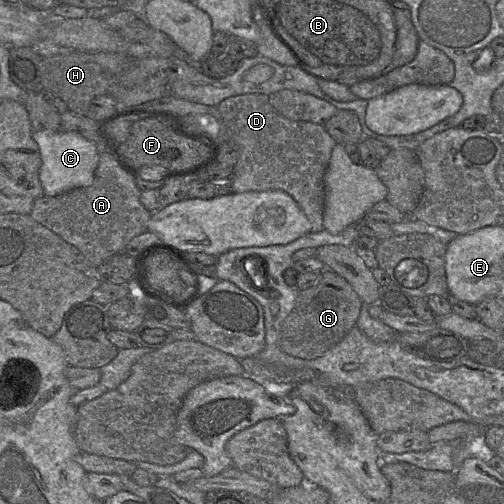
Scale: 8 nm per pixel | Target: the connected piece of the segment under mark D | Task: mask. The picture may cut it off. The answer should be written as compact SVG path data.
M242 94L224 99L217 109L223 118L229 139L239 149L239 158L234 166L231 186L233 193L248 191L283 190L299 205L311 224L311 232L320 232L323 227L325 208L324 175L328 168L332 150L337 144L323 125L294 121L280 115L269 103L266 94Z

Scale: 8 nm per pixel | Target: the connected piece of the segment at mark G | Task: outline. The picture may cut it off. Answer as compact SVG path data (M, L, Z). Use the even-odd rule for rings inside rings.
M325 269L315 286L299 291L294 308L281 325L280 348L288 355L306 360L324 355L356 326L362 304L347 280Z

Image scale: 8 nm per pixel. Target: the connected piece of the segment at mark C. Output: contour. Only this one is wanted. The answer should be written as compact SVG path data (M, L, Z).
M33 131L33 139L37 143L41 167L39 179L45 196L56 196L70 190L90 186L95 177L99 154L103 147L74 131Z

